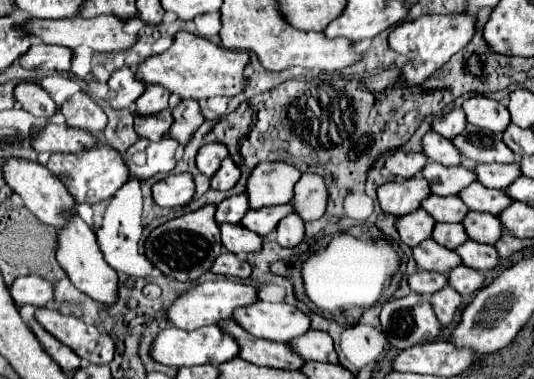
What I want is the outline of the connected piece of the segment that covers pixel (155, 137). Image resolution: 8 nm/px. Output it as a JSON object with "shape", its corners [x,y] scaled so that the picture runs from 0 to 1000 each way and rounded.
{"shape":[[[307,288],[300,293],[300,303],[281,303],[281,309],[251,303],[255,351],[285,372],[300,372],[315,351],[318,330],[322,330],[322,288]]]}

